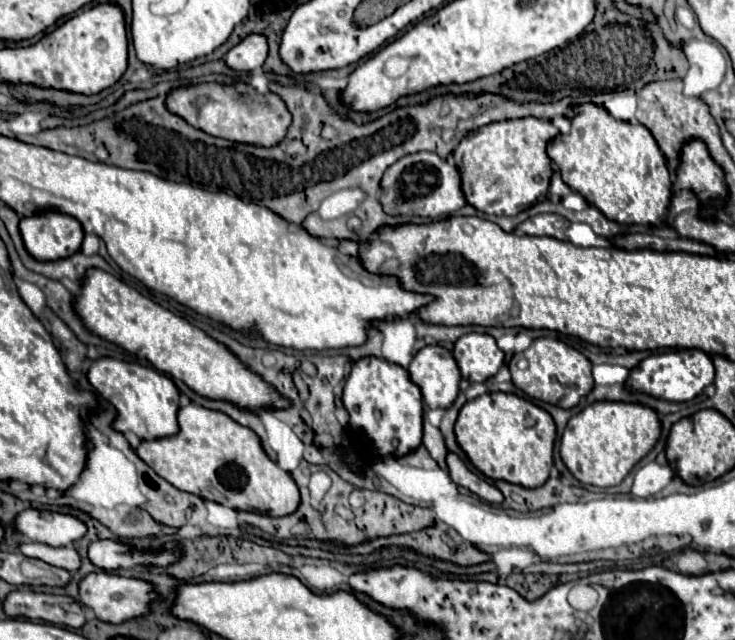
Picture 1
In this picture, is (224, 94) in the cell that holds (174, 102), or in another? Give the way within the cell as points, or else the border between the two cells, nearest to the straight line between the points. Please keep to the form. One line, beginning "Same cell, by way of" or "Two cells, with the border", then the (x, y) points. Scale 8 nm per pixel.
Same cell, by way of (199, 91)

